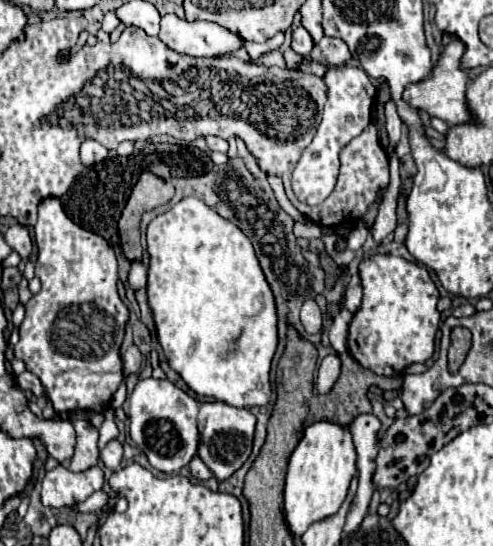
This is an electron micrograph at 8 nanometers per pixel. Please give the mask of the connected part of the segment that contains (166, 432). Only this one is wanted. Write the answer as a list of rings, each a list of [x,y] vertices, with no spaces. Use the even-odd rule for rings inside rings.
[[[144,378],[130,394],[130,438],[142,448],[142,452],[148,456],[150,464],[156,470],[162,470],[166,474],[178,472],[194,458],[198,450],[200,434],[196,414],[198,402],[180,388],[176,388],[170,380]]]

